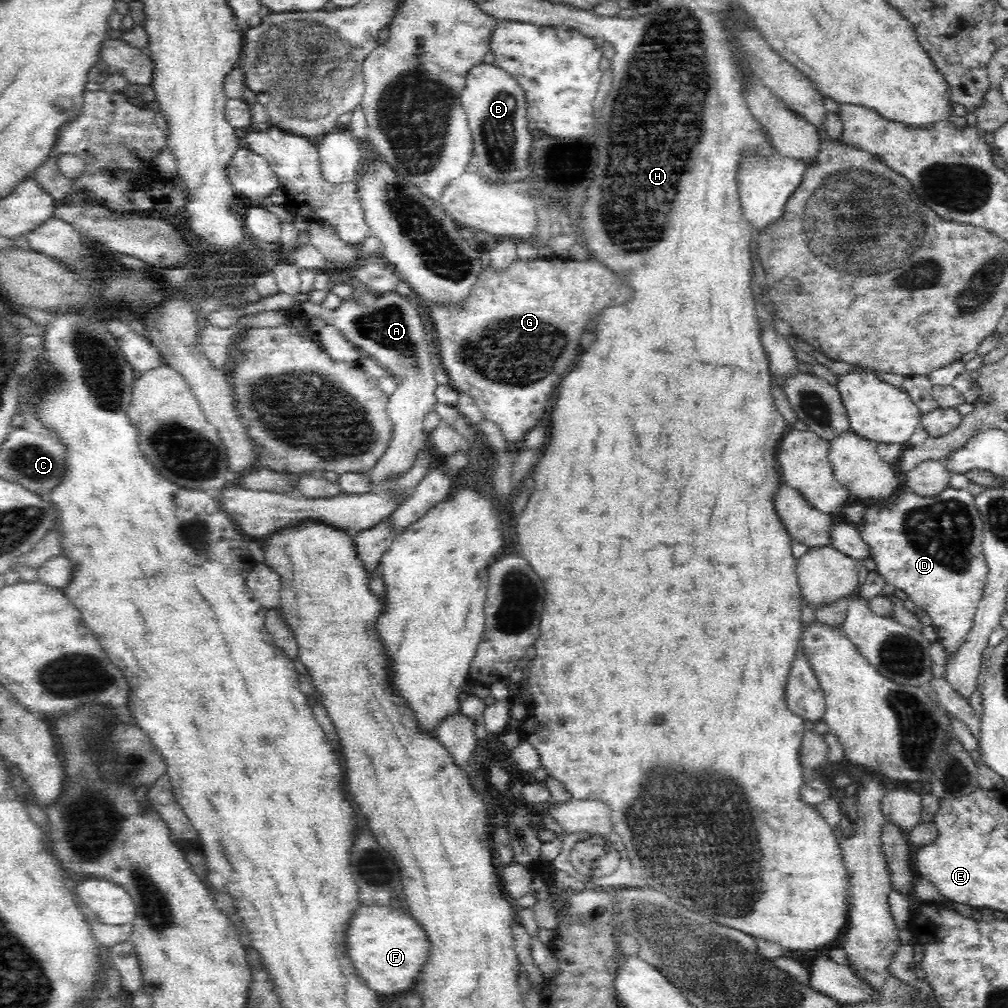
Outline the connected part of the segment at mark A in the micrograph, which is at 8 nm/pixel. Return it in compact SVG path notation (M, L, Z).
M395 290L379 294L372 306L362 307L349 299L343 299L341 304L331 309L320 304L304 301L300 304L300 312L306 318L320 316L327 324L334 325L349 341L366 355L374 358L387 370L392 370L400 376L395 392L389 396L386 410L392 421L392 439L387 452L380 458L372 469L372 490L379 491L391 477L396 477L405 469L412 467L427 444L428 436L425 433L423 422L430 410L435 410L436 383L434 368L430 361L430 347L426 342L424 324L418 310L412 305L410 297L404 297Z

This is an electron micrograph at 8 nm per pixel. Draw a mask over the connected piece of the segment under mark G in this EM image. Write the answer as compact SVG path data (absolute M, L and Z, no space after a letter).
M554 257L547 260L530 259L522 261L516 259L515 263L503 273L496 273L491 266L486 267L480 273L480 278L476 281L475 287L471 290L470 296L457 307L440 307L440 305L427 305L426 308L430 312L432 319L433 330L437 335L437 346L439 348L439 357L441 358L442 366L448 372L450 377L449 385L451 385L457 392L465 392L469 394L473 401L478 405L486 420L492 420L502 430L504 438L509 443L518 442L518 440L525 439L525 435L536 424L542 420L542 414L551 405L552 392L556 391L556 386L560 384L560 380L564 378L564 374L568 372L568 368L574 364L576 356L578 356L578 348L582 342L582 334L586 328L592 326L592 322L600 316L600 312L608 306L616 306L616 304L624 304L632 300L632 288L626 286L610 268L606 268L604 264L596 262L596 260L576 260L572 258L561 259Z

